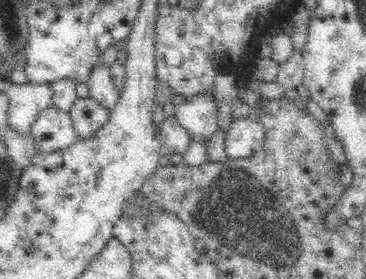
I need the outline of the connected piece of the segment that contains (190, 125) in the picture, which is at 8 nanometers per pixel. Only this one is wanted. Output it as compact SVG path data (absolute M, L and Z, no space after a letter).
M198 97L194 101L180 102L175 108L174 119L190 134L192 141L205 145L216 131L215 101Z

